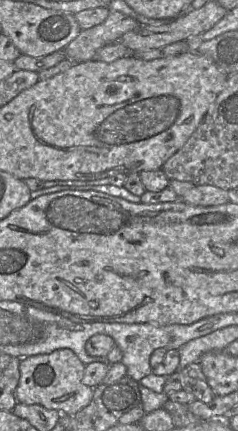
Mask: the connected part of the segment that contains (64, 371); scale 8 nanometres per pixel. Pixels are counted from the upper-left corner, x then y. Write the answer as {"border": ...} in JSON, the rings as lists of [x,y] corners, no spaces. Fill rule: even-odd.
{"border":[[[68,348],[21,358],[20,378],[16,389],[17,402],[25,405],[38,404],[46,409],[58,410],[61,414],[75,415],[90,403],[94,394],[94,388],[82,382],[85,367]]]}

